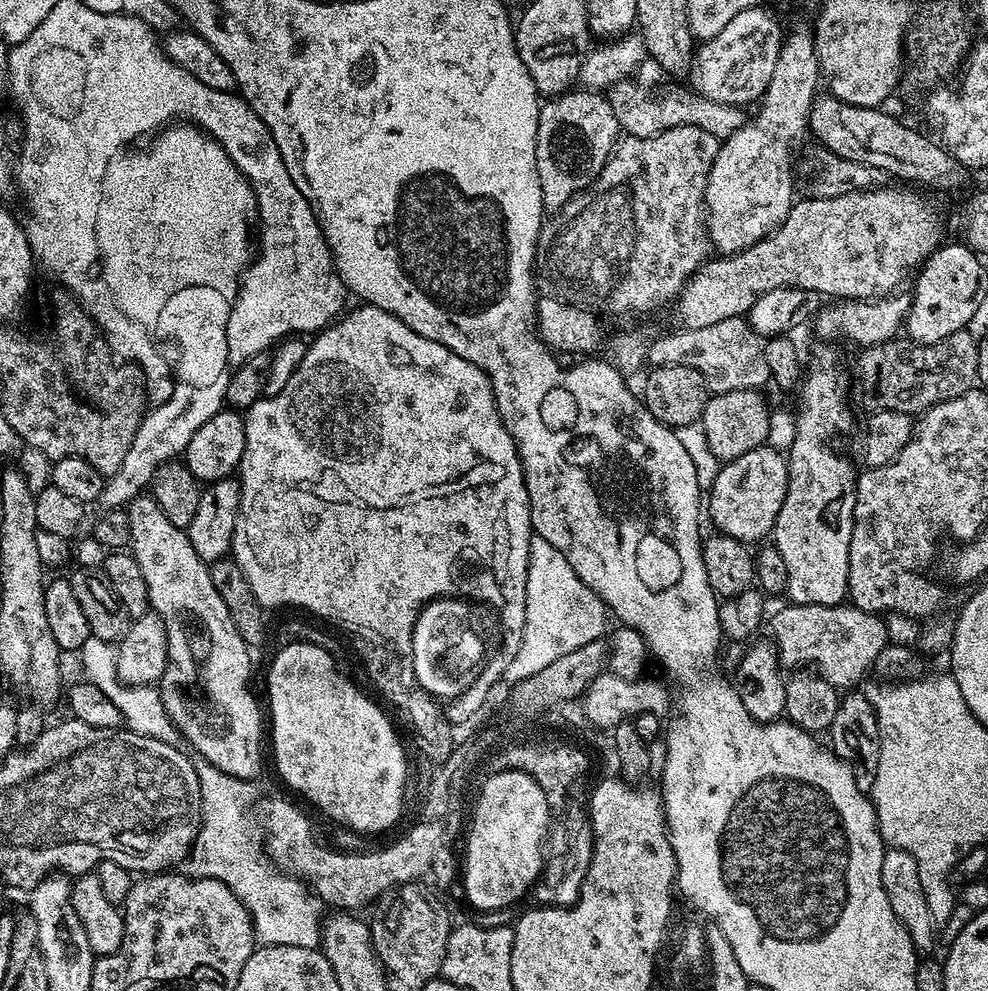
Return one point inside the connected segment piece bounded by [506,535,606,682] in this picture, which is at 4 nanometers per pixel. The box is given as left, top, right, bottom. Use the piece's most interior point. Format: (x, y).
(562, 613)

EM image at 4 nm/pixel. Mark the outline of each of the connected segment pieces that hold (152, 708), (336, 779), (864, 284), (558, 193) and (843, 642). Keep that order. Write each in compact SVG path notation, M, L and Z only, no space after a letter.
M87 640L78 653L78 659L84 663L84 672L88 675L85 676L87 683L98 686L98 690L102 690L102 694L106 694L106 698L110 698L110 702L118 706L121 721L131 731L158 738L167 744L179 745L182 740L180 731L172 725L172 720L166 714L159 691L146 684L126 684L120 679L116 669L116 649L116 644L107 644L104 640Z
M295 643L281 647L276 656L276 661L268 668L268 704L272 707L272 752L276 755L276 768L280 771L280 776L293 788L296 792L308 796L308 800L312 804L317 804L322 811L328 816L333 816L338 823L349 824L352 828L384 828L388 824L388 820L392 820L396 816L396 812L400 812L404 808L404 783L408 778L404 775L404 767L407 766L408 760L404 757L404 752L400 748L396 748L396 736L392 732L388 732L388 716L382 709L376 709L375 702L364 700L364 696L360 692L356 692L356 688L352 684L348 684L348 680L344 676L340 676L340 672L334 665L333 656L324 652L322 646L306 643Z
M881 186L878 188L869 188L867 190L857 190L855 192L847 192L841 196L821 196L819 198L811 198L812 200L797 199L793 203L792 208L786 214L786 218L778 225L769 236L759 240L756 244L751 244L748 248L743 248L741 252L721 255L720 260L709 258L704 261L704 265L694 273L690 279L684 284L684 288L680 291L680 295L674 301L674 309L676 308L677 325L680 328L701 328L702 326L714 326L714 322L726 322L726 318L734 318L735 316L747 317L747 314L754 306L757 296L766 294L767 292L779 292L781 288L794 288L805 294L811 292L821 292L824 296L832 296L828 298L839 298L840 300L874 300L877 296L886 296L897 291L896 288L908 276L908 271L919 269L924 261L941 247L940 240L940 220L932 213L932 208L919 196L916 192L911 192L911 187L896 186L900 188L888 188L889 186Z
M569 90L559 96L545 99L538 114L538 134L536 135L536 169L538 182L542 186L545 209L555 210L567 202L571 196L588 187L596 175L603 170L605 162L612 154L622 136L618 118L610 106L607 95L596 90Z
M850 602L835 604L834 606L818 606L817 604L789 603L788 608L781 612L771 613L772 636L776 651L780 654L780 663L785 669L796 670L801 666L811 666L816 675L830 682L837 690L848 690L863 678L873 667L875 660L882 650L890 643L888 628L883 624L881 617L874 612L867 612L854 607Z

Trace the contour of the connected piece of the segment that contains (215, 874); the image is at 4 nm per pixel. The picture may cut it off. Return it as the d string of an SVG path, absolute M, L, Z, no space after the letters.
M197 763L196 773L200 779L200 833L196 836L196 842L192 845L187 860L183 861L183 871L192 878L205 876L226 882L226 886L230 886L230 890L234 890L234 894L246 906L252 919L252 930L261 945L277 944L319 949L320 926L326 912L325 905L305 881L289 876L287 872L281 872L272 863L262 839L261 825L254 815L254 804L252 808L253 785L249 781L239 780L236 776L218 770L213 764Z

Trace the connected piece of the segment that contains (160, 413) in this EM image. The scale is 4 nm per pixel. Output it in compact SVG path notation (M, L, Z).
M212 378L208 384L180 384L172 389L166 402L155 405L145 411L144 420L138 426L138 434L134 434L134 442L130 442L130 450L126 450L126 458L114 475L107 477L98 504L101 509L124 508L132 503L135 496L141 495L151 485L152 476L167 460L183 457L186 446L190 446L190 438L214 414L218 414L226 404L226 384L220 378Z

